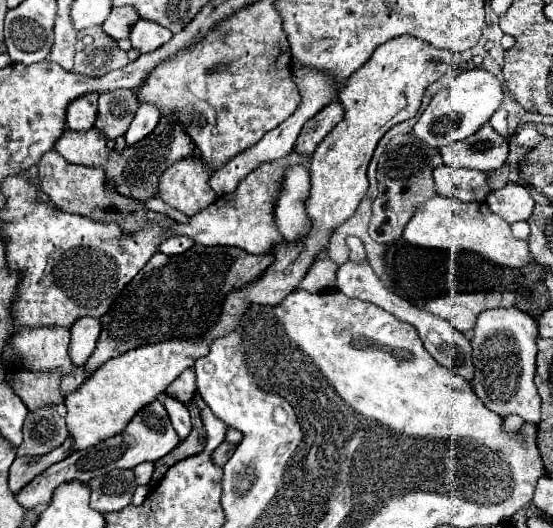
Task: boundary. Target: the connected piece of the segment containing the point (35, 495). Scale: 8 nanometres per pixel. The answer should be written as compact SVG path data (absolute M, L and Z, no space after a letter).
M154 400L152 404L148 404L146 408L142 408L126 426L124 434L120 434L120 440L106 440L96 448L88 448L82 452L74 452L70 454L66 460L52 464L50 468L46 468L46 472L38 474L30 484L26 484L22 488L22 492L16 494L16 500L22 508L26 510L34 510L36 506L48 506L52 492L58 484L68 482L68 480L80 480L80 482L88 482L112 468L134 468L140 462L156 462L158 458L166 456L172 448L176 448L180 442L180 438L176 436L170 420L168 420L168 412L164 408L164 404L160 400Z

